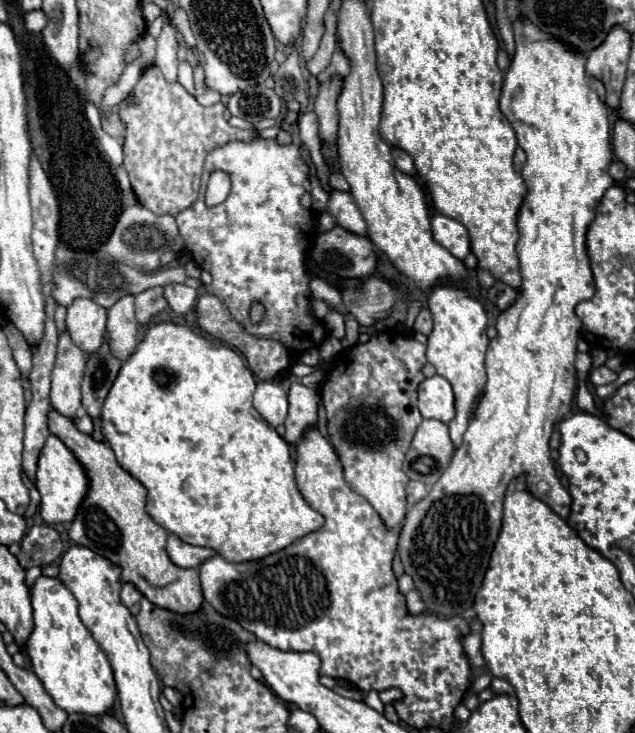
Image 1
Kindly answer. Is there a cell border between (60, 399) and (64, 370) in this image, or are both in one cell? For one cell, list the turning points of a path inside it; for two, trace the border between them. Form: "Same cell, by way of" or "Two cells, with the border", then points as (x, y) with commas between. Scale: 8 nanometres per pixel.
Same cell, by way of (61, 385)

